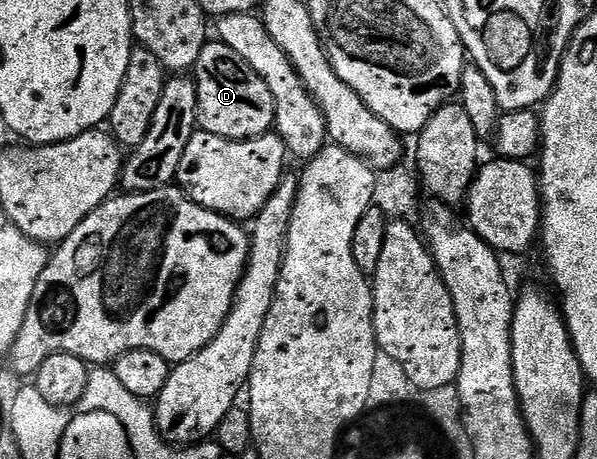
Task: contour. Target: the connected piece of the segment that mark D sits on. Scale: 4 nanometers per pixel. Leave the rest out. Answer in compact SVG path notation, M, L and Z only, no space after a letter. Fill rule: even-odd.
M207 40L204 51L200 51L200 59L194 64L192 76L198 92L201 132L220 135L229 141L251 141L274 129L274 100L268 83L223 41Z

